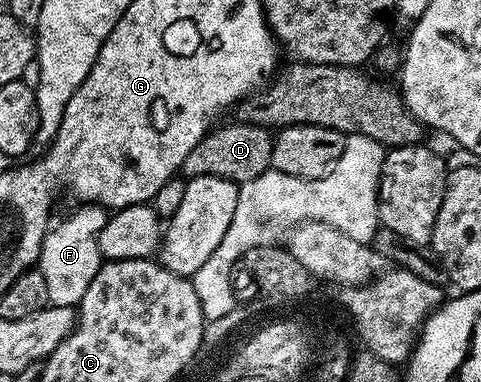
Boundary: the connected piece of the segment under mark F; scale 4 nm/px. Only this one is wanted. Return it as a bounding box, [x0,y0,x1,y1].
[39,206,107,308]

